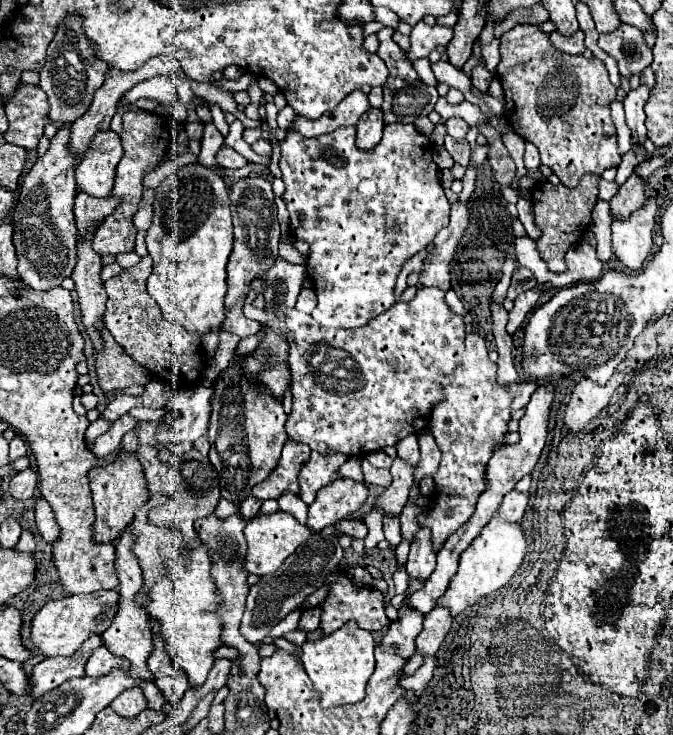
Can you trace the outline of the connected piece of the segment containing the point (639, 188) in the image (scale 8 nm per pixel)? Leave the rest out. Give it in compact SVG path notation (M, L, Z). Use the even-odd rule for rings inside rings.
M631 174L609 202L613 218L627 218L633 210L641 208L641 204L645 202L645 186L647 182L641 176Z

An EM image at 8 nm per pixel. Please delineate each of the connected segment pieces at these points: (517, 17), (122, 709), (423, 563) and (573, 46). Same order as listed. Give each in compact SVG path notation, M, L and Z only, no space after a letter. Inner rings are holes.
M535 4L531 10L515 10L515 12L507 14L501 22L495 22L493 28L495 28L495 36L501 38L507 30L511 30L519 24L541 24L545 20L549 20L549 12L541 4Z
M129 688L127 692L121 692L113 702L111 702L111 710L119 712L119 716L127 716L127 718L135 718L139 716L139 712L143 712L147 708L147 700L143 696L143 692L139 688Z
M419 528L415 532L405 570L413 578L421 580L427 580L429 574L435 570L435 550L431 548L431 532L427 532L427 528Z
M557 30L549 34L549 40L551 40L551 46L565 52L565 54L583 54L585 52L585 46L583 46L583 32L579 30L577 34L573 36L561 36Z

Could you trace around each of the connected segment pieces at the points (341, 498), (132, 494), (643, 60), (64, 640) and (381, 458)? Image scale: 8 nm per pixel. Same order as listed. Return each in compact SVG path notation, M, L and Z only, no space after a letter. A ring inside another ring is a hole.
M337 478L327 484L309 506L307 524L311 530L321 532L327 526L337 524L343 518L349 518L361 504L367 500L367 486L361 482L361 488L355 480Z
M117 450L115 462L103 468L89 470L89 484L95 502L95 540L117 540L119 532L133 520L135 512L149 500L147 480L143 476L143 468L139 464L137 452L123 452Z
M621 24L615 32L601 34L599 48L617 60L621 76L627 78L639 74L653 60L643 34L637 28L631 28L631 24Z
M99 590L99 592L91 592L91 594L75 594L75 596L47 602L31 620L33 646L45 658L71 656L79 648L79 644L83 644L87 640L87 636L91 636L93 632L103 632L109 626L107 622L97 624L95 618L105 610L115 612L117 600L119 600L117 590Z
M375 450L375 452L369 452L367 456L365 456L373 466L377 466L377 468L389 468L391 466L391 458L383 452L383 450Z

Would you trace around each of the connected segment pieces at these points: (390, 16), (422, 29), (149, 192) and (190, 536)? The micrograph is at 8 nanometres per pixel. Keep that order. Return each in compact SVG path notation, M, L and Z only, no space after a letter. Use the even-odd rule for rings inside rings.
M375 10L375 20L377 22L381 22L381 24L385 24L385 26L391 26L391 28L397 28L397 22L399 22L399 18L397 18L397 14L395 12L391 12L391 10Z
M419 22L413 26L411 34L409 34L409 40L411 40L411 46L409 50L405 50L405 58L409 62L417 60L417 58L427 58L431 50L435 50L437 46L447 46L453 38L453 30L447 28L447 26L429 26L425 22Z
M145 188L143 198L141 198L141 202L139 202L139 210L137 210L137 214L133 216L135 228L147 230L147 228L151 226L151 206L153 206L153 200L155 200L153 188Z
M195 448L183 456L177 456L173 462L177 472L177 492L159 508L151 508L149 512L149 520L155 526L167 526L167 528L177 528L183 534L183 544L187 544L187 548L195 548L195 544L199 544L199 536L195 530L195 520L209 516L215 512L219 500L221 500L221 492L219 492L219 474L215 472L215 468L211 468L211 462L207 460L207 456L201 456Z

